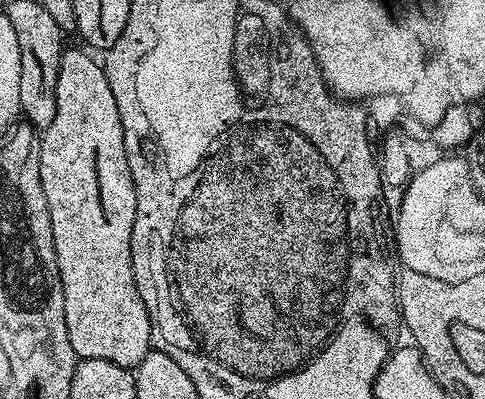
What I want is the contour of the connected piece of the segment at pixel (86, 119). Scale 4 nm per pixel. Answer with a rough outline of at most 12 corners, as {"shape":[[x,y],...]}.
{"shape":[[66,48],[37,174],[81,359],[151,348],[105,66]]}

